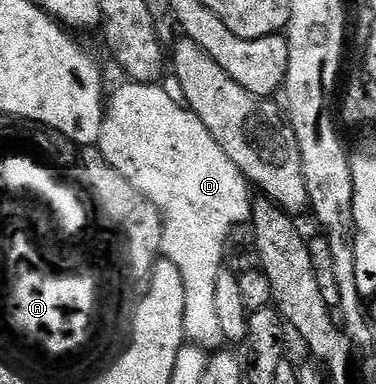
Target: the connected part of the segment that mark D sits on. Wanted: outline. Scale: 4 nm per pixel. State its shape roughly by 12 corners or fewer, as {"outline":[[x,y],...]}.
{"outline":[[123,81],[96,145],[162,215],[186,342],[216,276],[251,183],[165,85]]}

